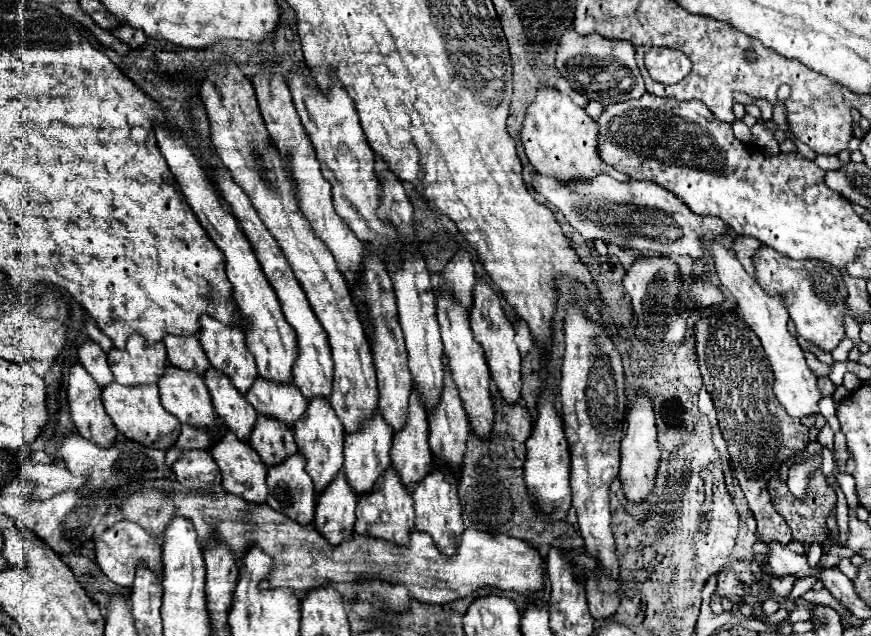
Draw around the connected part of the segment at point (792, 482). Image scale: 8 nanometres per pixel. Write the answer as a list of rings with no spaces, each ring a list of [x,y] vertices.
[[[808,458],[804,462],[792,464],[790,472],[788,472],[788,488],[796,498],[804,498],[806,496],[806,484],[808,484],[808,474],[812,470],[816,470],[822,464],[822,458]]]

